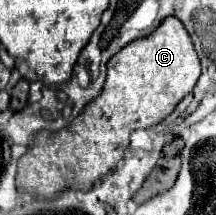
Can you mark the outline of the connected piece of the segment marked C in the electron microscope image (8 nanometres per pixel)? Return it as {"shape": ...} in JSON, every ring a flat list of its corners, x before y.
{"shape":[[176,16,164,18,152,34,144,38,136,38,130,44,126,44,118,54,114,54,108,60,106,66,108,66,108,76,102,92,92,102,86,104,86,108,78,114,78,118,74,118,64,130,58,132,40,130,36,134,34,144,18,160,18,176,16,176,18,188,28,190,40,198,54,198,56,194,68,188,90,190,96,178,108,174,122,160,124,150,128,148,128,132,138,128,150,128,160,120,164,120,174,110,174,106,194,88,200,76,198,54,194,50,190,34,186,32,184,24]]}

